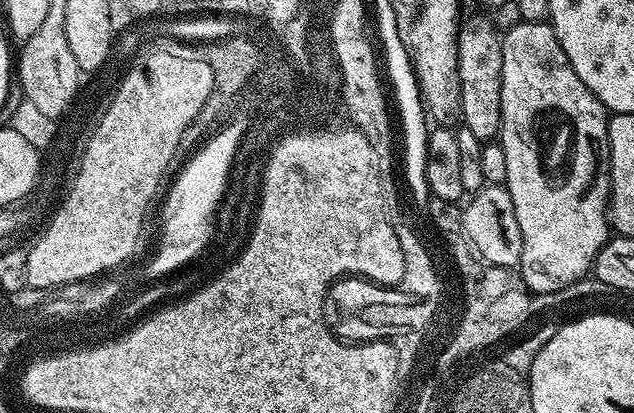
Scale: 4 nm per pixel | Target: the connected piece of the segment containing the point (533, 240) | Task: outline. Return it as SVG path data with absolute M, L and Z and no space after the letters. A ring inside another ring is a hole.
M548 22L544 23L519 23L510 31L504 32L501 48L503 49L503 93L501 94L501 133L499 142L503 149L503 154L507 156L507 177L503 186L511 193L511 205L515 205L515 221L519 221L519 229L523 237L523 253L519 264L520 280L529 287L529 290L536 294L547 294L552 291L563 290L567 286L575 282L579 282L586 278L594 270L597 254L603 249L603 245L609 242L611 238L611 220L609 217L609 117L610 112L605 110L605 106L599 101L599 97L595 97L595 93L591 93L591 89L587 89L587 85L583 85L583 81L579 81L579 73L575 73L575 69L571 69L571 61L567 61L567 53L563 53L563 45L559 45L559 41L555 37L552 26Z

